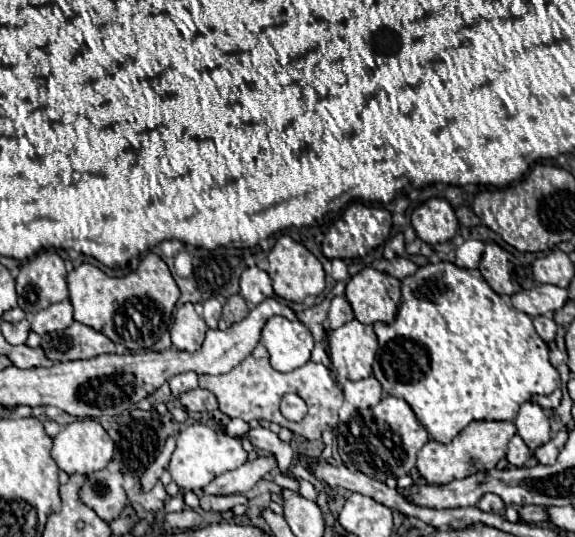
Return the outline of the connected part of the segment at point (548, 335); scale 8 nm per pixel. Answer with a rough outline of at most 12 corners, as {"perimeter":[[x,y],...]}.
{"perimeter":[[539,315],[533,325],[545,343],[551,343],[557,325],[551,315]]}

